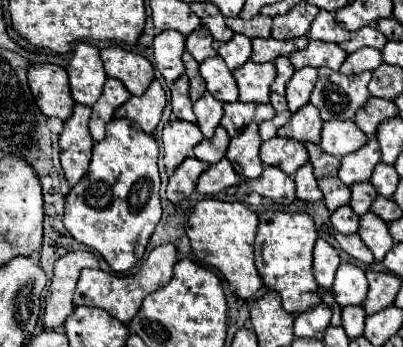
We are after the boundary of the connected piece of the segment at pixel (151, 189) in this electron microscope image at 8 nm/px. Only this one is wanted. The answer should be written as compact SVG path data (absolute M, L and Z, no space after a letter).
M111 119L107 123L107 135L103 141L93 145L93 157L83 179L73 185L65 199L63 223L67 231L83 245L95 249L103 255L109 267L117 273L129 271L145 253L147 241L161 219L159 203L159 173L157 173L157 143L153 135L143 133L143 129L129 119Z

